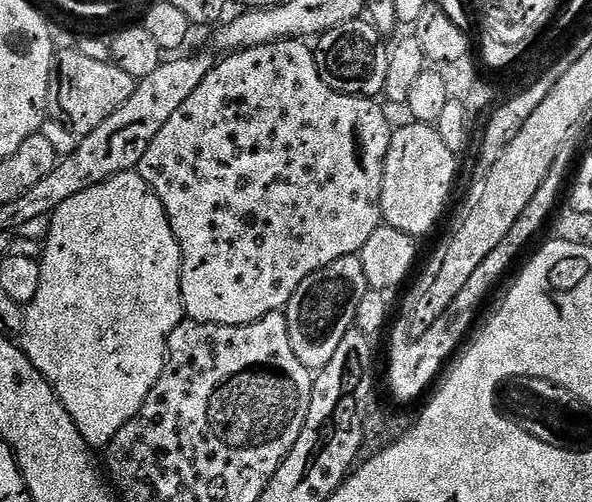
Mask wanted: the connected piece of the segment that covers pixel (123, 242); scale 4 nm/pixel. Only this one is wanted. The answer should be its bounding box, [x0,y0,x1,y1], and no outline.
[18,170,185,449]

